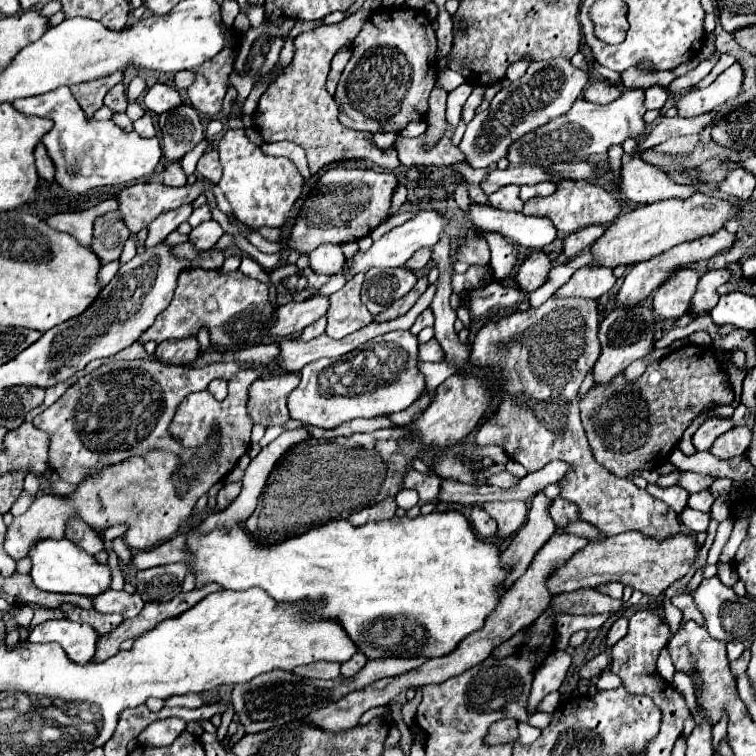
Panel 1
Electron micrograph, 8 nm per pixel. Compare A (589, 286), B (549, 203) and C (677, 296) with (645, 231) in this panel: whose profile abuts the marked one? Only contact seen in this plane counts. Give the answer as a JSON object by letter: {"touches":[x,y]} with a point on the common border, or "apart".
{"A":{"touches":[601,266]},"B":{"touches":[616,218]},"C":"apart"}

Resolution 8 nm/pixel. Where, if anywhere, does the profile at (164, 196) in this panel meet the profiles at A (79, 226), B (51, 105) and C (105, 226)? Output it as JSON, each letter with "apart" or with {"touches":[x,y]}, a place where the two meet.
{"A":{"touches":[118,202]},"B":{"touches":[135,182]},"C":{"touches":[124,222]}}

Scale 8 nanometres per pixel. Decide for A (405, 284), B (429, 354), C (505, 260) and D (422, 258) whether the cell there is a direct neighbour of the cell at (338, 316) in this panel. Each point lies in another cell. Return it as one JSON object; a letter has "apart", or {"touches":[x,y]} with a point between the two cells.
{"A":{"touches":[363,300]},"B":"apart","C":"apart","D":"apart"}

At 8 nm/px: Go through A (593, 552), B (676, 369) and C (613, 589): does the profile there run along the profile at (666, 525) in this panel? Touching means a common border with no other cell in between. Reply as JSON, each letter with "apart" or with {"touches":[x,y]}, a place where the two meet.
{"A":{"touches":[643,534]},"B":{"touches":[590,446]},"C":"apart"}

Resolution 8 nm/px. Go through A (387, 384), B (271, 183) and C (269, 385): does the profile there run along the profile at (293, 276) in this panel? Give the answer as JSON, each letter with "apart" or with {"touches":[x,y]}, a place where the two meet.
{"A":"apart","B":"apart","C":"apart"}

